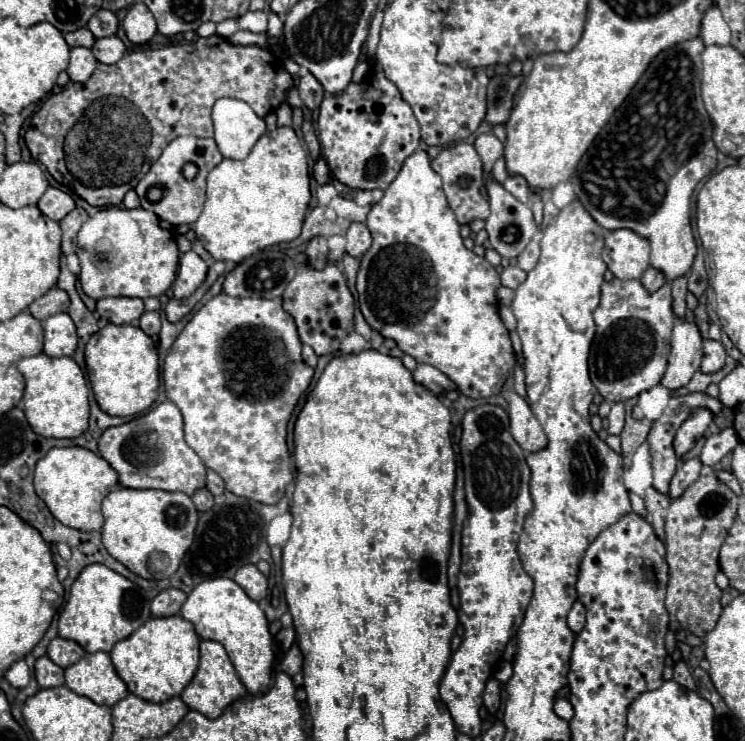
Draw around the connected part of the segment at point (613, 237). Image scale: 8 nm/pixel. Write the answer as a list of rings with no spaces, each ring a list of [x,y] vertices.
[[[629,229],[609,231],[605,237],[603,261],[617,279],[639,279],[649,267],[649,243]]]

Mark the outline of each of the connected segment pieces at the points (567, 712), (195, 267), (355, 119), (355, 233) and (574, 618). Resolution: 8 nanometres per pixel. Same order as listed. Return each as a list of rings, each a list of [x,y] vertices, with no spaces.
[[[557,699],[557,703],[555,703],[555,713],[561,717],[561,719],[565,719],[565,721],[569,721],[571,717],[573,717],[573,707],[571,707],[571,703],[567,701],[567,699]]]
[[[189,251],[179,261],[179,273],[173,283],[173,295],[175,299],[187,299],[195,293],[195,289],[205,281],[207,275],[207,263],[195,253]]]
[[[379,65],[373,67],[363,83],[351,83],[343,95],[327,95],[323,99],[317,131],[323,155],[335,179],[351,189],[365,191],[385,191],[421,141],[419,123],[411,107],[401,99],[401,93],[385,77]]]
[[[353,223],[347,231],[347,253],[351,257],[361,257],[371,247],[371,233],[365,223]]]
[[[575,601],[573,609],[569,611],[567,623],[569,623],[569,629],[571,629],[575,635],[581,633],[581,629],[585,627],[585,609],[583,609],[583,605],[581,605],[579,601]]]

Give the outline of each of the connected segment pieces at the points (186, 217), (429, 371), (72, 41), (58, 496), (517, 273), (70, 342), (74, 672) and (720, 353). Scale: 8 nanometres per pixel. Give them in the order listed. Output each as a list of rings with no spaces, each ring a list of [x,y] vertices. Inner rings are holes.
[[[177,137],[177,139],[173,139],[165,147],[163,155],[151,165],[147,175],[135,187],[135,191],[141,199],[141,207],[153,211],[159,219],[163,219],[171,225],[191,225],[201,215],[201,209],[203,209],[203,203],[205,203],[205,177],[221,161],[223,161],[223,155],[219,153],[213,139],[199,139],[199,137]],[[189,161],[199,167],[199,173],[193,181],[187,181],[181,173],[183,165],[189,163]],[[149,187],[159,187],[163,191],[163,197],[157,203],[151,203],[147,199]]]
[[[417,365],[417,369],[413,371],[413,379],[415,379],[415,383],[423,385],[425,389],[429,389],[435,395],[439,395],[441,391],[455,389],[453,381],[449,381],[449,377],[445,377],[439,369],[435,369],[431,365]]]
[[[77,29],[73,33],[67,33],[65,41],[69,47],[91,47],[95,43],[95,37],[89,29]]]
[[[55,447],[35,467],[35,493],[45,501],[55,519],[79,531],[101,531],[101,501],[117,487],[111,465],[83,447]]]
[[[505,267],[503,273],[501,273],[501,285],[503,287],[509,287],[509,289],[517,289],[521,285],[521,281],[525,281],[527,273],[519,267]]]
[[[57,313],[43,321],[45,332],[43,353],[49,357],[73,357],[77,349],[77,333],[67,313]]]
[[[109,653],[85,655],[81,661],[65,669],[65,685],[83,697],[89,697],[97,705],[113,707],[117,701],[129,695],[127,685],[115,673]]]
[[[703,341],[703,363],[701,371],[703,373],[717,373],[725,365],[725,349],[719,341]]]

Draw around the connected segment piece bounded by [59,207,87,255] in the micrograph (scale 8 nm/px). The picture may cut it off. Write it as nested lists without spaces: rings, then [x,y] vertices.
[[[73,209],[67,217],[63,217],[61,221],[59,221],[59,225],[61,225],[61,229],[63,229],[63,243],[61,243],[61,249],[63,249],[63,255],[71,255],[71,253],[75,253],[75,249],[77,249],[77,243],[75,243],[75,239],[77,239],[77,233],[79,233],[79,229],[81,229],[81,225],[87,221],[87,213],[83,211],[83,209]]]

